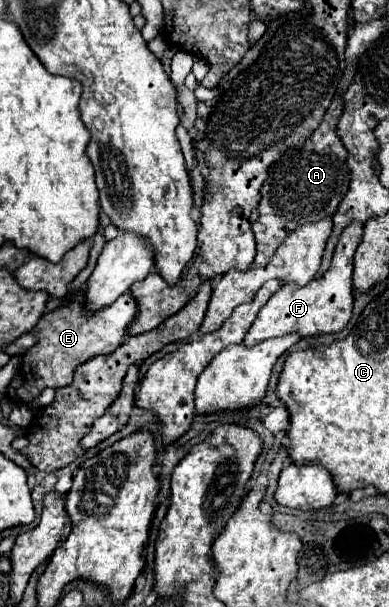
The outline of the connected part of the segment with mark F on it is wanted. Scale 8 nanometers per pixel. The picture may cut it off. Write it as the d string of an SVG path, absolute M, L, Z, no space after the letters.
M351 223L339 237L339 243L333 253L331 267L319 281L311 281L307 287L281 287L267 305L259 311L251 329L247 331L243 343L253 347L263 339L273 339L287 333L297 333L299 337L315 337L321 333L339 333L347 327L353 311L353 253L361 243L363 227L359 223Z

